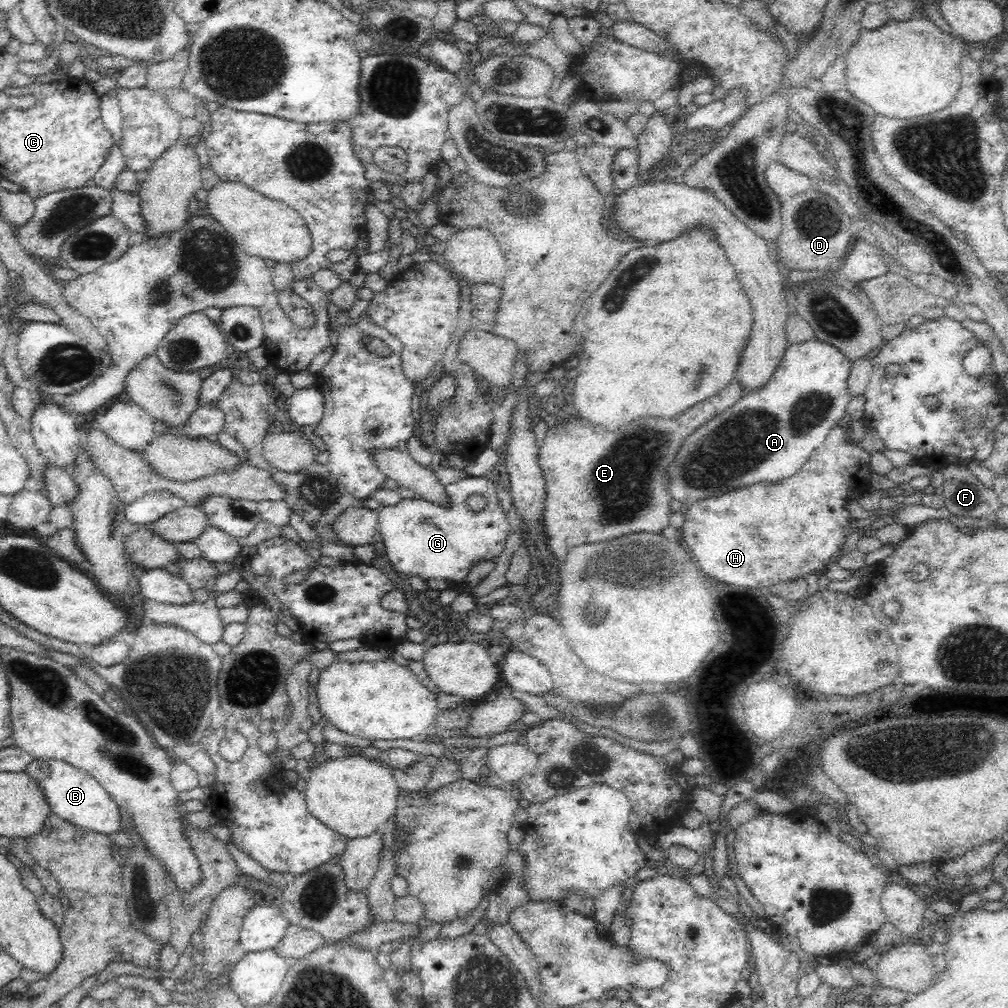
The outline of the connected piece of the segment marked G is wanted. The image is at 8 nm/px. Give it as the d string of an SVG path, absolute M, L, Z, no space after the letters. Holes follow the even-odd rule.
M464 477L446 486L447 501L434 503L422 497L402 499L398 504L378 509L378 532L382 536L384 550L392 569L407 579L420 578L423 581L444 580L449 586L464 585L477 563L498 563L506 549L506 540L510 534L510 518L504 511L500 498L495 490L495 483L486 477ZM480 492L488 499L485 509L474 513L466 507L464 500L469 494Z

